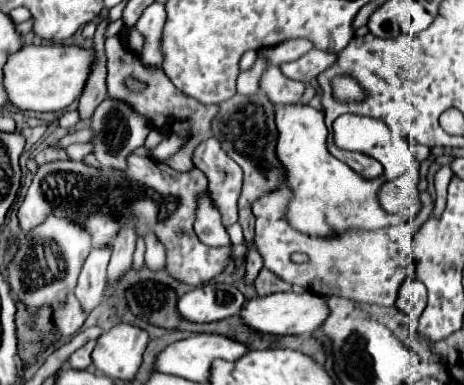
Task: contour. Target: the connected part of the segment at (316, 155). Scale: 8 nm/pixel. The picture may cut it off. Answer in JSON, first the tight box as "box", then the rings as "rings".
{"box":[276,105,402,237],"rings":[[[276,105],[276,155],[286,171],[286,187],[292,189],[292,203],[288,205],[288,223],[310,237],[332,237],[336,233],[346,231],[378,231],[390,225],[402,223],[402,215],[388,215],[378,203],[378,191],[382,183],[396,177],[392,171],[384,171],[376,179],[364,179],[356,171],[352,171],[346,163],[334,159],[326,149],[328,129],[324,125],[324,113],[310,105]]]}

